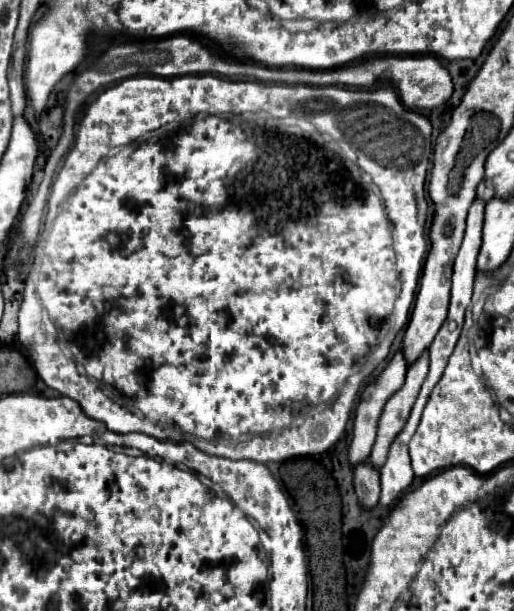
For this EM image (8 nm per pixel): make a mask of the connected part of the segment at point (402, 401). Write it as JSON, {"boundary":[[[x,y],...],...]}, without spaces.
{"boundary":[[[425,352],[409,370],[407,370],[407,378],[403,388],[393,394],[393,398],[389,398],[389,402],[383,408],[381,420],[379,420],[379,430],[377,430],[377,440],[371,452],[371,464],[379,470],[385,464],[389,446],[393,444],[393,438],[397,438],[397,434],[405,428],[405,420],[409,420],[413,402],[421,390],[421,384],[427,376],[429,370],[429,354]]]}

